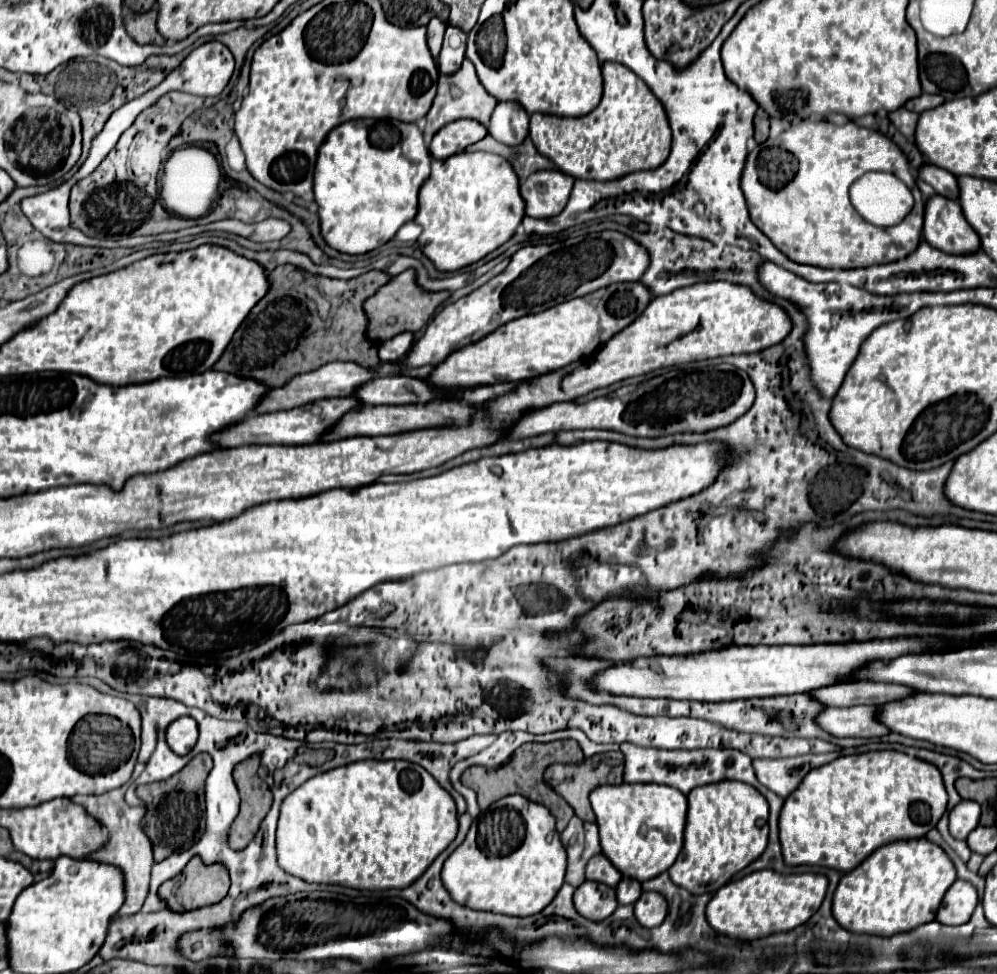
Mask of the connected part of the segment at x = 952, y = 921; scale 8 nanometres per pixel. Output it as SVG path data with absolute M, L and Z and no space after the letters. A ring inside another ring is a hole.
M956 879L946 891L944 901L936 913L936 921L942 925L964 925L978 903L978 893L972 883Z

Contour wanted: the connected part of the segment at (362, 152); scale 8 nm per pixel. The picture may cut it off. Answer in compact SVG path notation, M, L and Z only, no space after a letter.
M354 119L332 129L318 149L314 171L314 201L318 203L320 233L324 241L332 249L348 255L368 253L390 241L406 221L416 217L418 191L430 175L430 161L428 145L416 123L402 123L396 119Z

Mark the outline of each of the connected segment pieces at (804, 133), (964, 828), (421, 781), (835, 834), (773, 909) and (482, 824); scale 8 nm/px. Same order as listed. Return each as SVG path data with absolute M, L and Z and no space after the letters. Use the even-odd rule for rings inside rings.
M806 119L768 143L776 147L760 145L748 155L742 175L742 191L754 225L794 263L818 265L824 269L872 267L904 259L922 241L926 201L916 185L916 177L910 173L906 155L886 135L852 121L834 125L828 121ZM868 171L894 173L914 193L914 209L902 223L894 227L874 227L852 207L848 189Z
M960 801L950 811L950 835L954 839L966 839L970 831L978 827L980 817L980 805L976 801Z
M356 761L320 773L292 791L280 809L276 831L278 865L306 883L342 885L350 889L404 889L454 841L458 813L454 799L442 791L426 769L408 761Z
M868 751L862 755L838 757L822 767L812 769L798 789L784 801L780 813L780 845L786 865L820 865L840 873L848 873L858 867L878 847L902 841L920 839L936 827L938 819L946 811L948 793L944 789L938 767L922 759L910 757L898 751Z
M764 869L720 887L706 907L706 919L712 929L732 939L760 939L774 933L786 933L806 923L822 905L828 879L824 875L780 875Z
M508 795L492 803L474 819L464 843L446 859L442 869L442 883L450 897L464 907L510 917L530 917L540 913L554 899L564 883L564 873L566 849L562 849L562 841L556 833L556 823L550 811L522 795Z

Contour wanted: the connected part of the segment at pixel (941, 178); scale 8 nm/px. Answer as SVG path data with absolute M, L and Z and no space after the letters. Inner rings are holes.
M924 165L920 169L920 179L928 181L938 195L954 201L958 199L958 179L956 175L950 175L950 171L942 171L940 167L934 167L934 165Z

